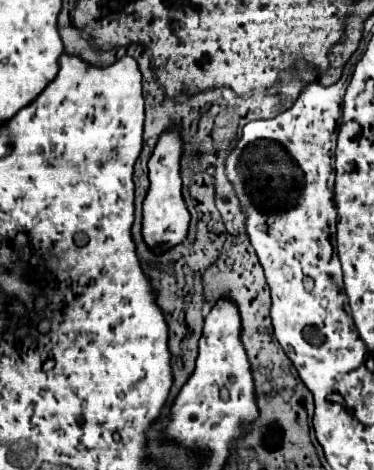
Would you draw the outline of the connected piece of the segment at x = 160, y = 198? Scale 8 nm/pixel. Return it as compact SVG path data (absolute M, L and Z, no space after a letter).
M180 128L166 130L156 150L148 162L150 168L150 188L144 198L144 218L142 218L142 236L144 242L154 252L168 252L168 248L174 248L180 244L188 234L190 214L186 210L184 198L182 198L182 180L180 180L180 156L182 156L182 140L180 140Z

